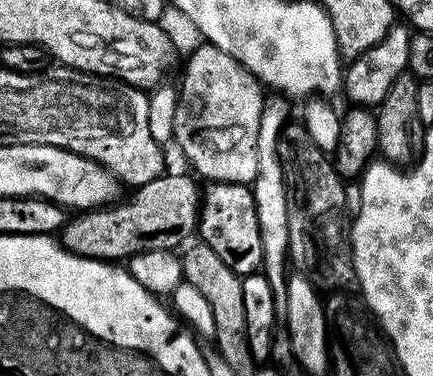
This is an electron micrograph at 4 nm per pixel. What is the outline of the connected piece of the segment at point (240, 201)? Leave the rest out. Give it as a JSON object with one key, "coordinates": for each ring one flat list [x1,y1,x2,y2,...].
{"coordinates":[[221,180,213,181,209,186,212,187,203,191,200,203,199,237,213,248,234,273,243,276,255,271,263,263,264,256,253,191,242,183]]}

